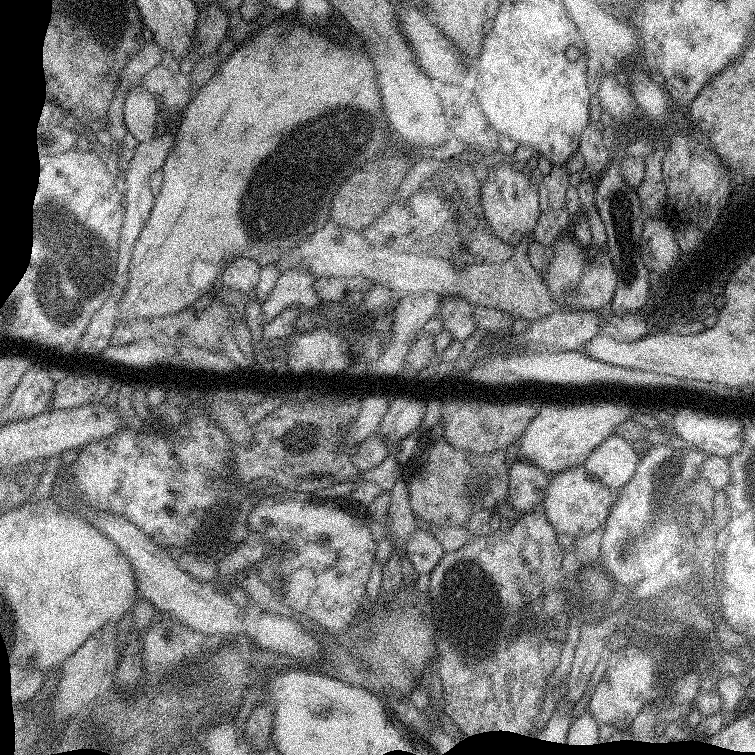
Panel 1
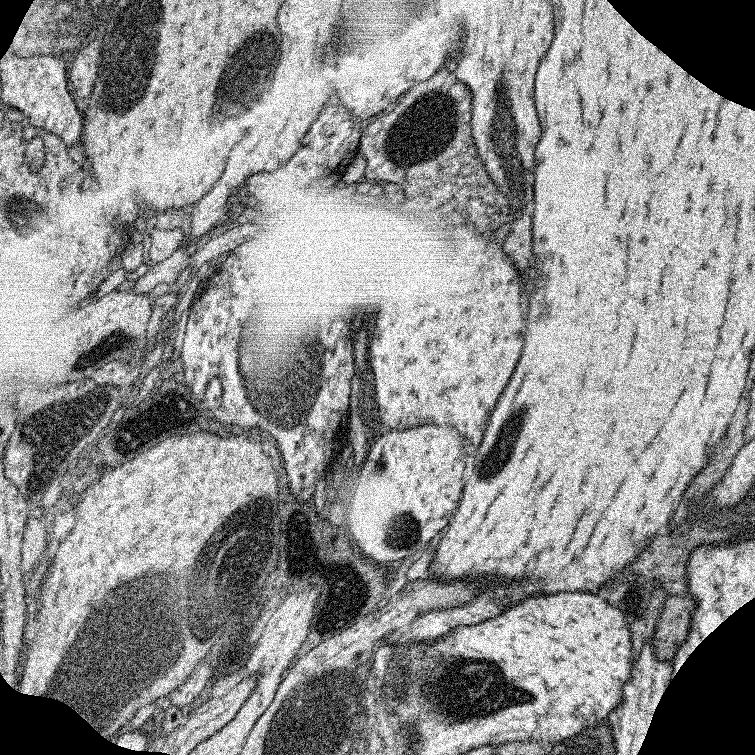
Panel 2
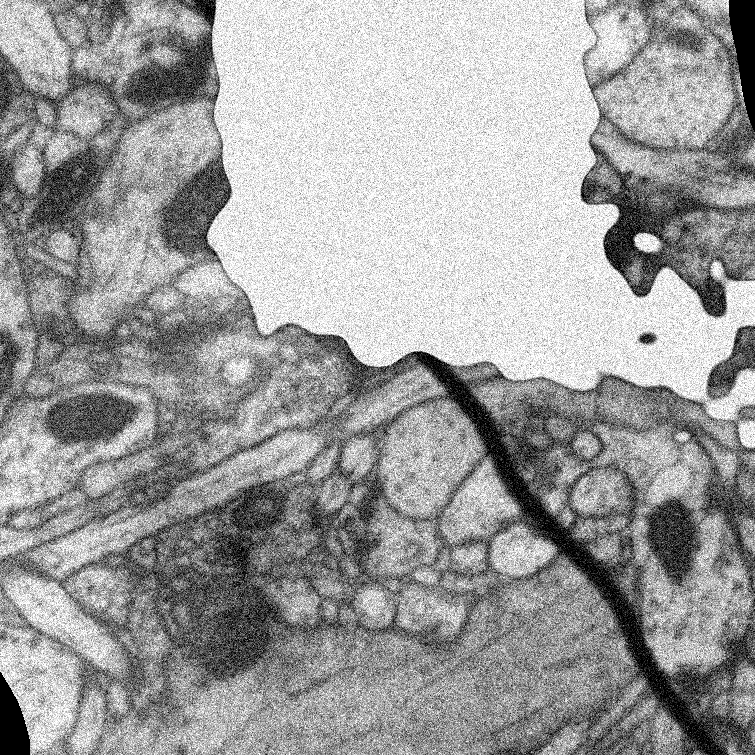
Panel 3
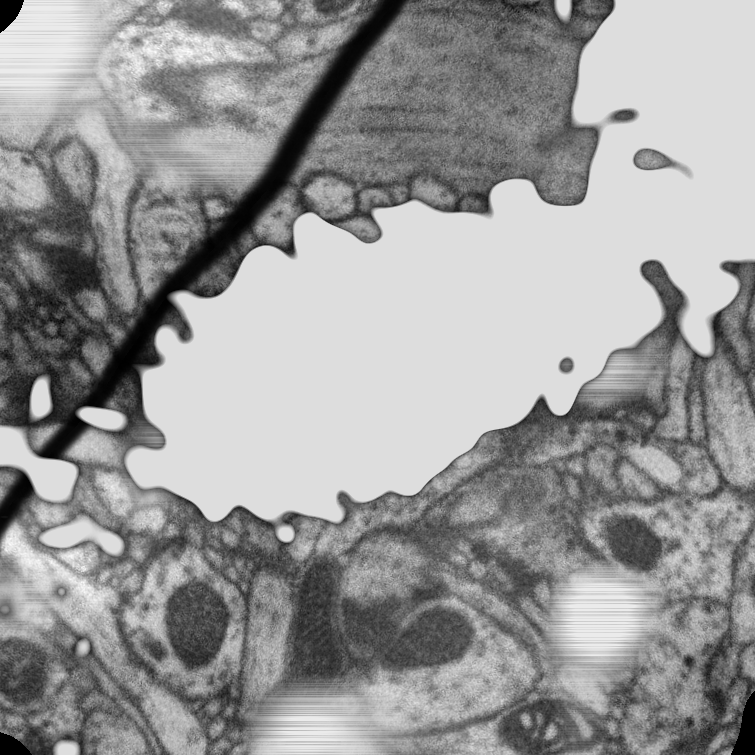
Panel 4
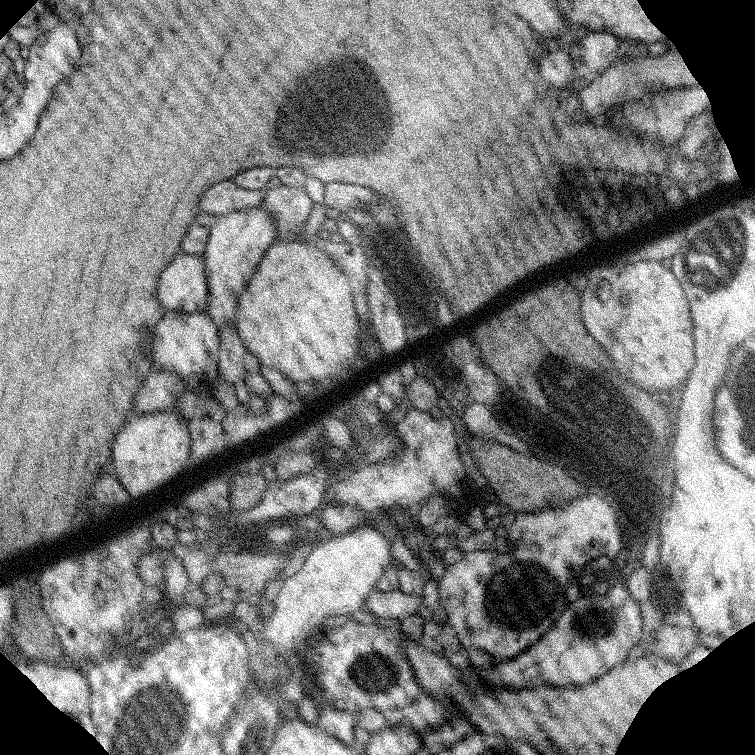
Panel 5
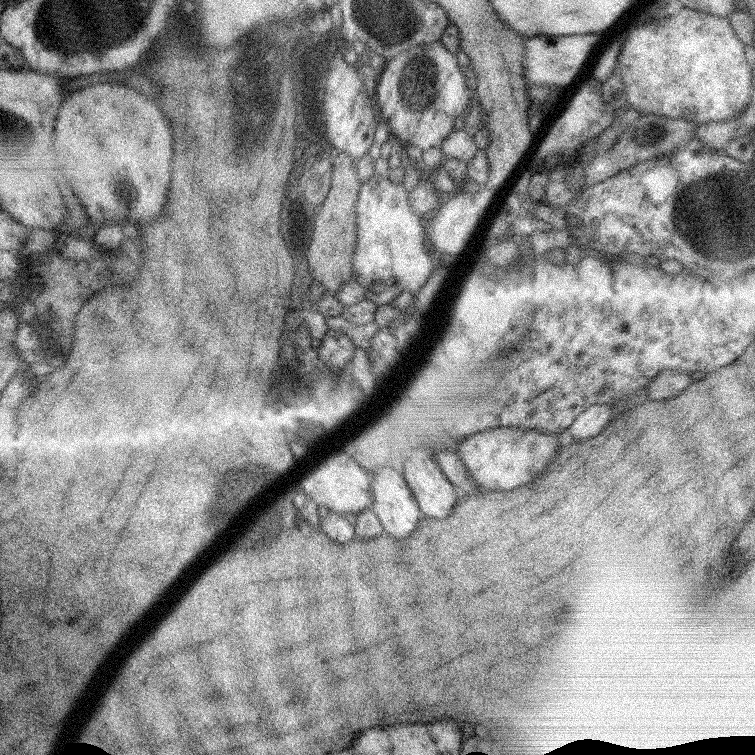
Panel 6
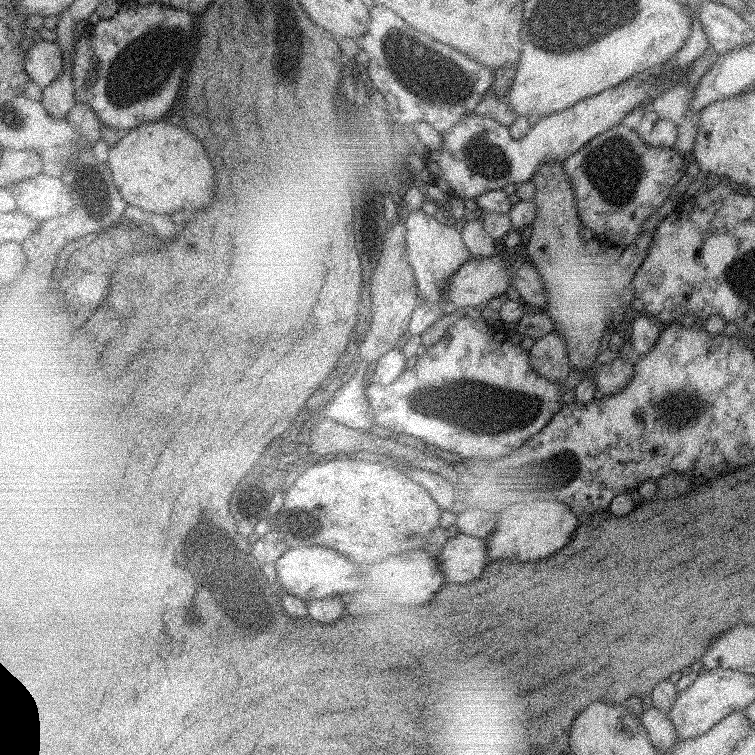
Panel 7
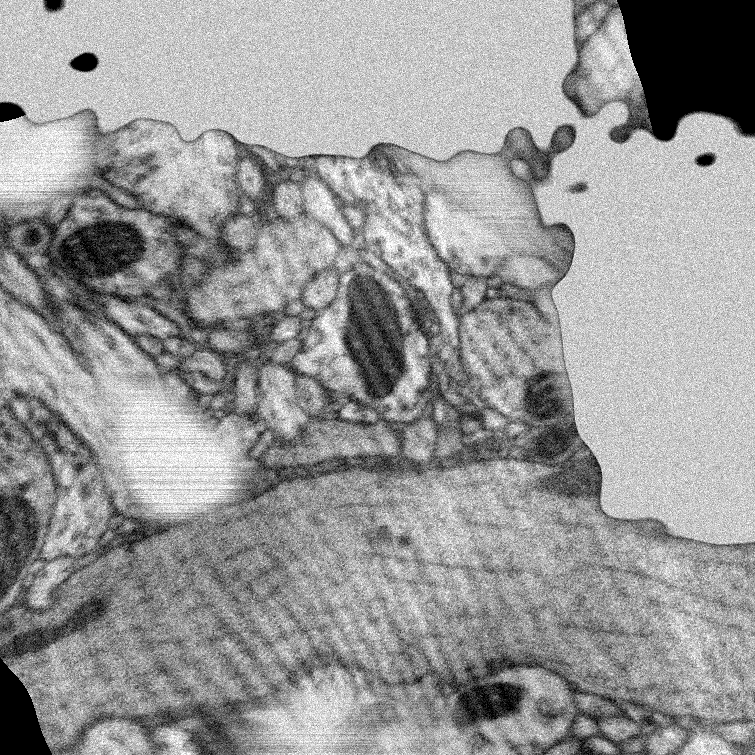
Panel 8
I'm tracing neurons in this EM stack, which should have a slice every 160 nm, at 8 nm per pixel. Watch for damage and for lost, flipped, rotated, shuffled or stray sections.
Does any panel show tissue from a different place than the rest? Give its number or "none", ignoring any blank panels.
2

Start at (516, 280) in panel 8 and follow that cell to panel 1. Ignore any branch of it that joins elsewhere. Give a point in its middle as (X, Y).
(614, 462)

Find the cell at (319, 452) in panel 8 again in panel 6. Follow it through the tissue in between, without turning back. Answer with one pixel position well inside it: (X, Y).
(330, 255)

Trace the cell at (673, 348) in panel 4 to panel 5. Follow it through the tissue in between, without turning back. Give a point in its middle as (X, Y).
(556, 67)

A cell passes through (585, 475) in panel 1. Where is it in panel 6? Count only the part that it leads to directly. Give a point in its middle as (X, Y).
(395, 503)

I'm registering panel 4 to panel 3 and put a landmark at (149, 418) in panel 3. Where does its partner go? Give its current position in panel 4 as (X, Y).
(560, 495)

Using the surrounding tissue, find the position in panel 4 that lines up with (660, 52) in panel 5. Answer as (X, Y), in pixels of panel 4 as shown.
(739, 556)

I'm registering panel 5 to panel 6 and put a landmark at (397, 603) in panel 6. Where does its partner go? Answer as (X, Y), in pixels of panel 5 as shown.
(130, 206)

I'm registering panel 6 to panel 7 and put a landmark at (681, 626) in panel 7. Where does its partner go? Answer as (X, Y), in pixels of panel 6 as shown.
(676, 553)

